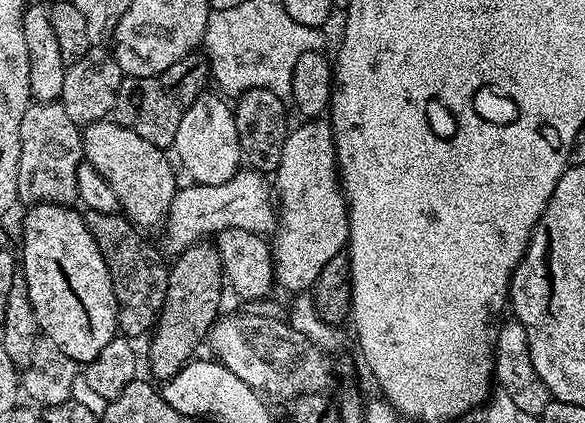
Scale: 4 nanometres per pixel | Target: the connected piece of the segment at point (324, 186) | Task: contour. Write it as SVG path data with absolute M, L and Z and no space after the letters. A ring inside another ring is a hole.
M307 119L288 132L285 147L281 147L281 163L273 174L273 189L277 194L277 228L269 245L269 261L275 265L273 281L276 286L288 289L291 295L310 290L321 267L337 254L344 252L349 235L347 198L339 179L339 165L335 162L335 140L331 122L327 119Z

